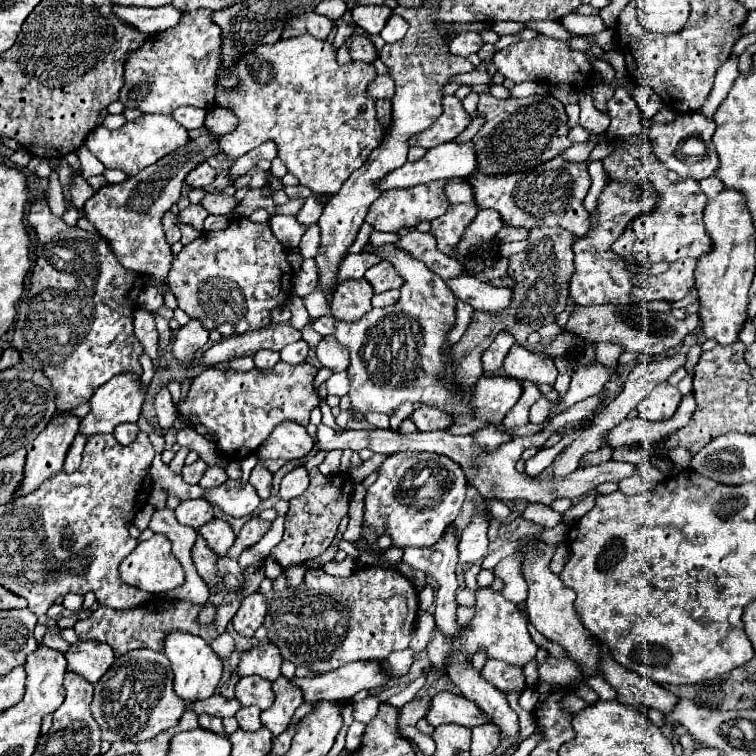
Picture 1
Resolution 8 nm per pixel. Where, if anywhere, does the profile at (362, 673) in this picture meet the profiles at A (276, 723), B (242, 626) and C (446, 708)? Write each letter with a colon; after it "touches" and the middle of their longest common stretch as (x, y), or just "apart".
A: touches (297, 688)
B: apart
C: apart

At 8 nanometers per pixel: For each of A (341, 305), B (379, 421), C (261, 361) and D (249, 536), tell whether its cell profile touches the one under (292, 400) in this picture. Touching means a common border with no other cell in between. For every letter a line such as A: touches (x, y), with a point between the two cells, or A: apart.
A: apart
B: apart
C: touches (266, 369)
D: apart

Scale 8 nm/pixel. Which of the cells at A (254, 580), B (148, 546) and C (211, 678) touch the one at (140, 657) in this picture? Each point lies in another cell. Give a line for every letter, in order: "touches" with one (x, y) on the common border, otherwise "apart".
A: touches (140, 648)
B: apart
C: touches (173, 679)

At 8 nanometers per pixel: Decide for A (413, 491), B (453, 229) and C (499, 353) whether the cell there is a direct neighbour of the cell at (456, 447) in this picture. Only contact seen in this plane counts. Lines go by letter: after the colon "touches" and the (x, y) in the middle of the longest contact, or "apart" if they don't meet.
A: touches (435, 453)
B: apart
C: apart

